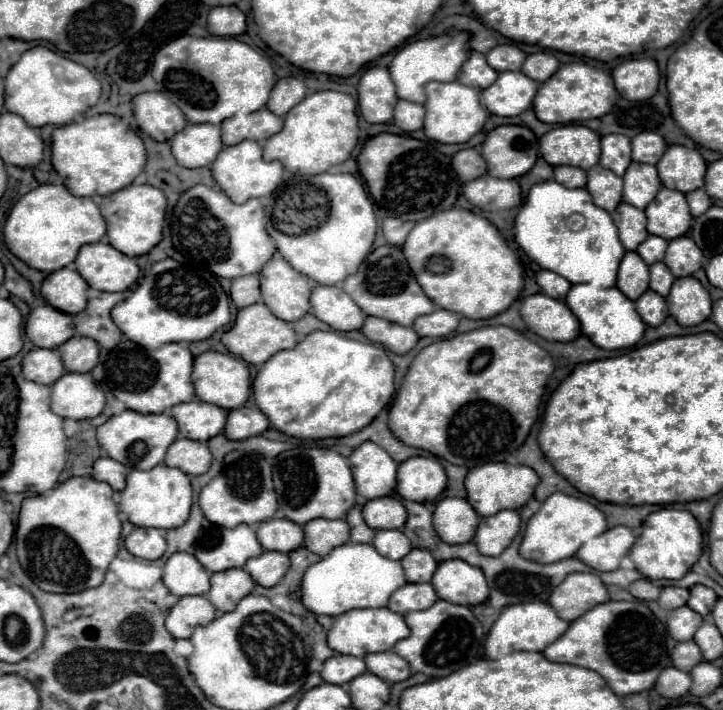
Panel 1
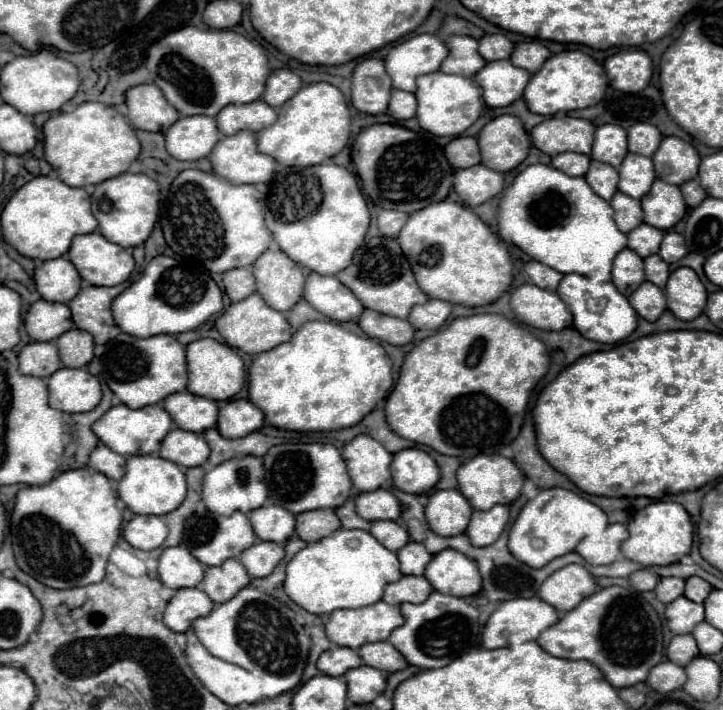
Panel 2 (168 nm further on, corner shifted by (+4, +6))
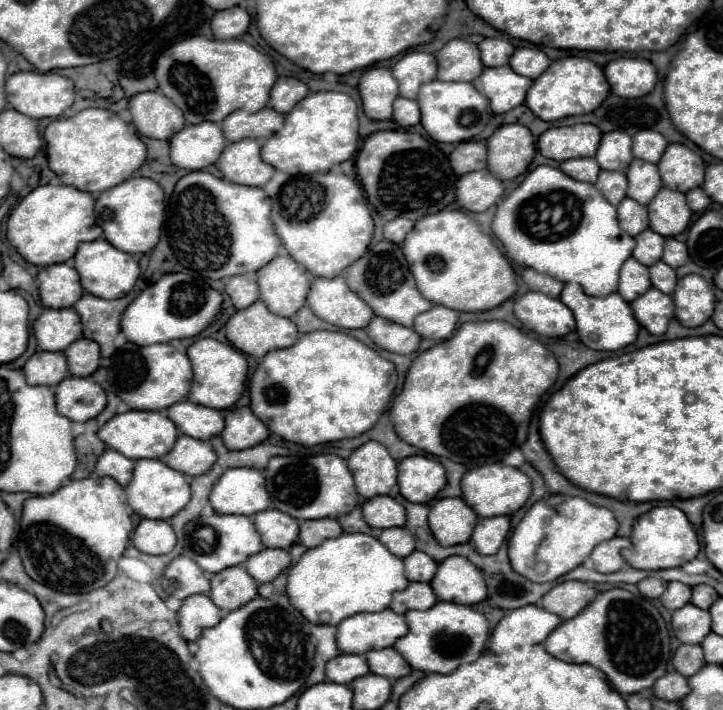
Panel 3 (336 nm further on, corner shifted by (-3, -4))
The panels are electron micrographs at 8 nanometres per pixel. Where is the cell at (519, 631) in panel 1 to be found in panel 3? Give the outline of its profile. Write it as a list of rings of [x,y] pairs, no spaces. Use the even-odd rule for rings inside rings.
[[[526,605],[514,611],[508,611],[490,637],[492,653],[506,653],[510,649],[532,647],[542,643],[556,627],[560,617],[544,611],[538,605]]]

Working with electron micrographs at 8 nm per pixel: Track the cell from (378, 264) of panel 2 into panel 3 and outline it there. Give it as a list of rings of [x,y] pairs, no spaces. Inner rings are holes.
[[[388,241],[376,243],[356,263],[352,263],[348,271],[344,271],[344,277],[348,281],[348,287],[352,287],[356,295],[360,291],[360,299],[364,299],[378,317],[390,319],[394,323],[412,327],[414,317],[428,311],[428,307],[432,307],[432,303],[424,299],[416,289],[414,277],[402,255],[402,249],[396,243],[388,243]]]

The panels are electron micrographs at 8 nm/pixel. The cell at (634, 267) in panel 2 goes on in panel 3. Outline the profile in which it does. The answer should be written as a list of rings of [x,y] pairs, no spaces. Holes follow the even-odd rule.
[[[630,257],[622,269],[620,269],[620,283],[618,293],[630,303],[632,299],[638,299],[644,291],[650,289],[650,277],[648,267],[644,267],[640,261]]]

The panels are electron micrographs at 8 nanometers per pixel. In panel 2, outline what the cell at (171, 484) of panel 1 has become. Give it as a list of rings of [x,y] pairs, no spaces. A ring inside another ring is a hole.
[[[135,455],[129,457],[125,463],[125,475],[119,481],[117,493],[133,513],[159,517],[177,509],[177,505],[181,505],[181,501],[185,499],[187,495],[185,471],[173,461],[167,461],[157,455]]]

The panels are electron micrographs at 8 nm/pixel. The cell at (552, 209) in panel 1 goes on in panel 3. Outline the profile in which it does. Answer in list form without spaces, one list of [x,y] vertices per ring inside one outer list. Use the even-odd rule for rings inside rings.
[[[550,165],[532,169],[526,179],[498,205],[492,231],[512,261],[552,275],[562,283],[574,281],[582,285],[586,295],[592,297],[606,297],[616,291],[620,267],[632,255],[636,245],[634,239],[620,229],[616,207],[610,205],[592,183],[576,181]],[[550,195],[562,197],[560,203],[568,211],[558,227],[534,221],[534,207],[542,201],[550,203]]]

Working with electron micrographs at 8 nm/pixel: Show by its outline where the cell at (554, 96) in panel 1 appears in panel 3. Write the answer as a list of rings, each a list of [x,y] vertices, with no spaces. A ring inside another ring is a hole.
[[[562,57],[552,61],[552,65],[538,79],[532,81],[526,93],[526,107],[542,121],[556,121],[568,115],[592,113],[596,107],[602,105],[608,91],[608,81],[594,61],[584,57]]]

